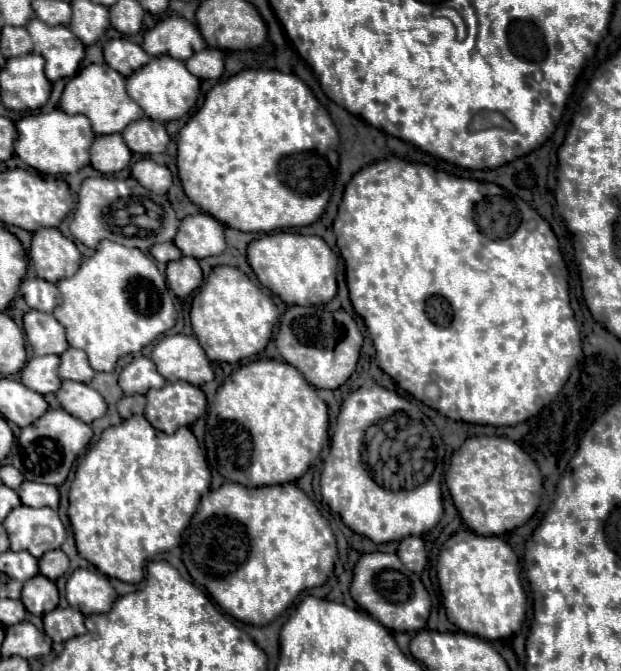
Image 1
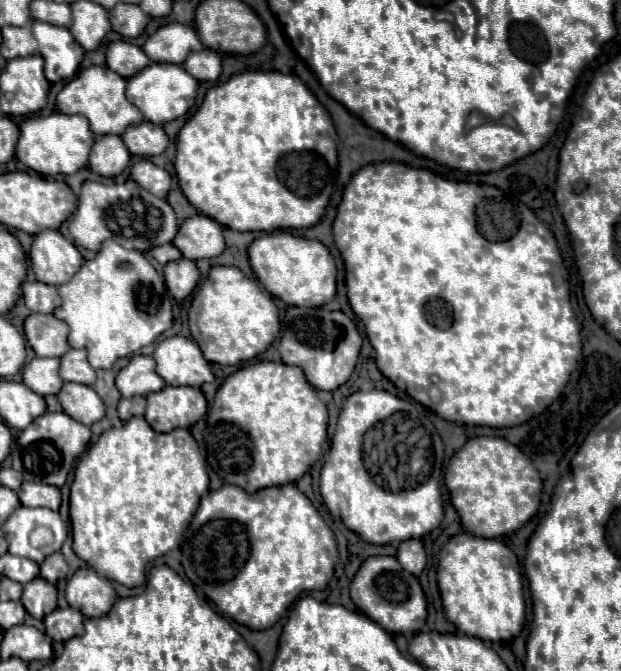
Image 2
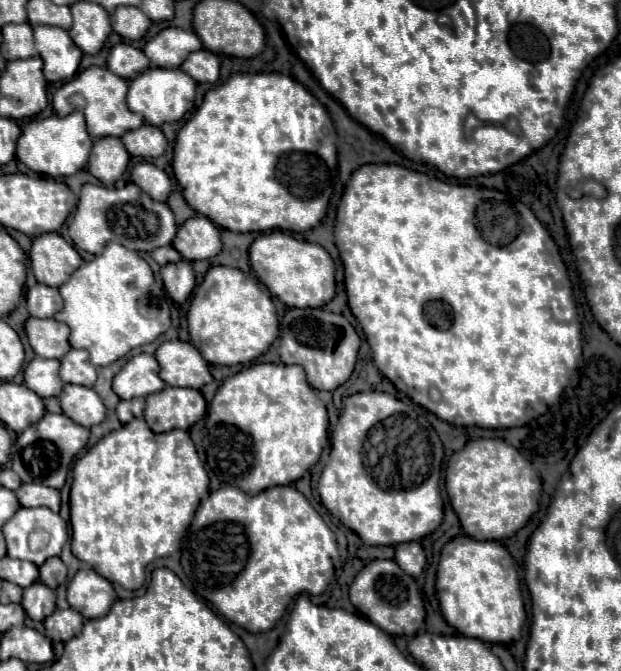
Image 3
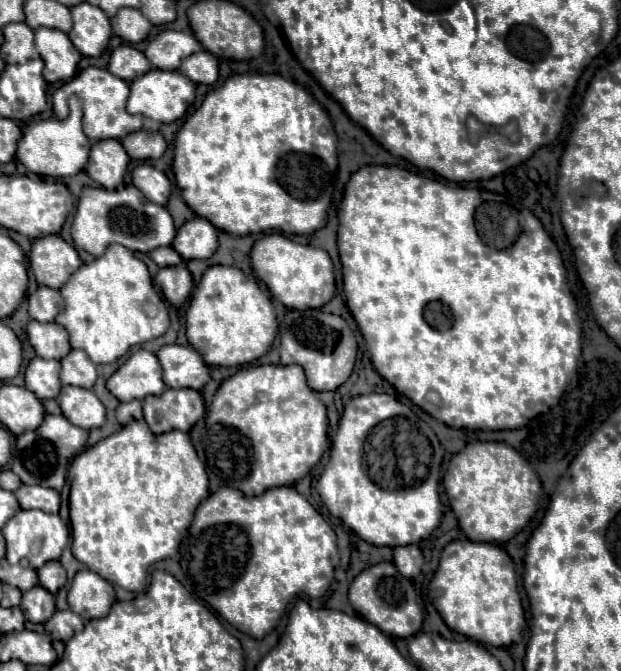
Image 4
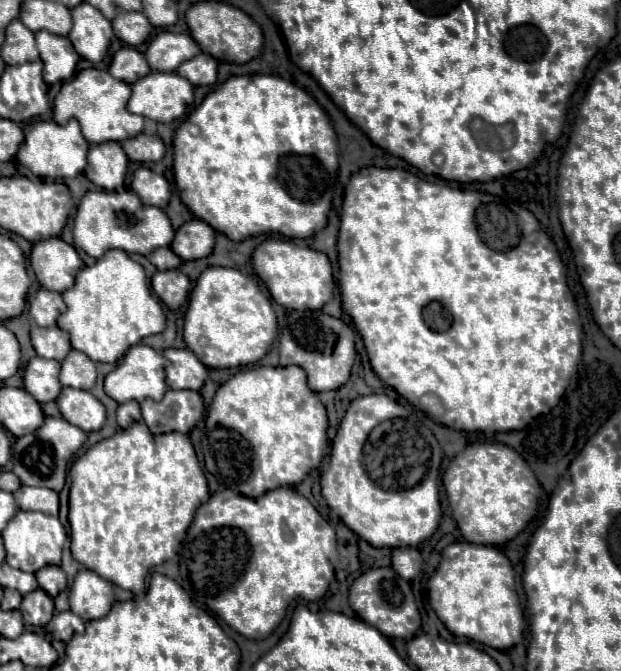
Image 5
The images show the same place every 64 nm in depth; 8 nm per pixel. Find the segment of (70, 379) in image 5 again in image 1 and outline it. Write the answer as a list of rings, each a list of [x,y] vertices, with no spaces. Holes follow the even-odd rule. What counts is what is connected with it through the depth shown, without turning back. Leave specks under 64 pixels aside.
[[[68,348],[68,352],[60,356],[58,372],[62,380],[74,380],[74,382],[84,382],[84,384],[88,384],[96,374],[92,366],[88,364],[86,352],[78,348]]]

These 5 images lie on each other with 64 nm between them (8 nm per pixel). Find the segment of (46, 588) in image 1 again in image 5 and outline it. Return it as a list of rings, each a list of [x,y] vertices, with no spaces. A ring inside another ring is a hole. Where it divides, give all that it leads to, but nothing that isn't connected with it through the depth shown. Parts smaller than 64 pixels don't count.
[[[34,590],[22,598],[20,612],[30,626],[46,626],[54,614],[54,602],[44,590]]]

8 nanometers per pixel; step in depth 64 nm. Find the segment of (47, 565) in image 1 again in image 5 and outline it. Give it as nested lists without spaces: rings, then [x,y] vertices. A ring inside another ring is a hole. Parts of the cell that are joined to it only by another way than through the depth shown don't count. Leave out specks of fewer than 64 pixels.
[[[60,566],[42,568],[40,572],[36,572],[36,580],[38,580],[40,588],[44,592],[48,592],[48,596],[52,596],[52,598],[56,598],[60,592],[66,590],[66,574],[62,572]]]

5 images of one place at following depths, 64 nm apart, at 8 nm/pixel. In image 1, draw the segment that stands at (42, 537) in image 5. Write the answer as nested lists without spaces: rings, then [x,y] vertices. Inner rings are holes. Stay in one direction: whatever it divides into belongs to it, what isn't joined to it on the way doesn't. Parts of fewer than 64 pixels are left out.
[[[22,504],[22,506],[14,508],[2,524],[10,538],[10,550],[14,550],[14,552],[26,550],[34,558],[44,556],[44,552],[48,552],[48,550],[60,548],[66,538],[66,530],[60,522],[58,514],[52,508],[28,508]],[[38,528],[50,528],[54,538],[50,542],[38,544],[34,540],[34,534]]]

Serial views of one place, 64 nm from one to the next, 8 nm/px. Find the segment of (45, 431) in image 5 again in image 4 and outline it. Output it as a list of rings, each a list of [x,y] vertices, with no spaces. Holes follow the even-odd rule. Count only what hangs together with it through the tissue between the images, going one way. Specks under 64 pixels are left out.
[[[46,414],[40,428],[32,432],[24,432],[16,442],[18,448],[14,450],[12,460],[12,472],[16,472],[22,480],[22,484],[38,484],[48,486],[54,490],[62,490],[66,482],[66,472],[76,454],[80,454],[80,448],[84,448],[88,440],[88,432],[84,428],[74,426],[64,416],[52,416]]]

